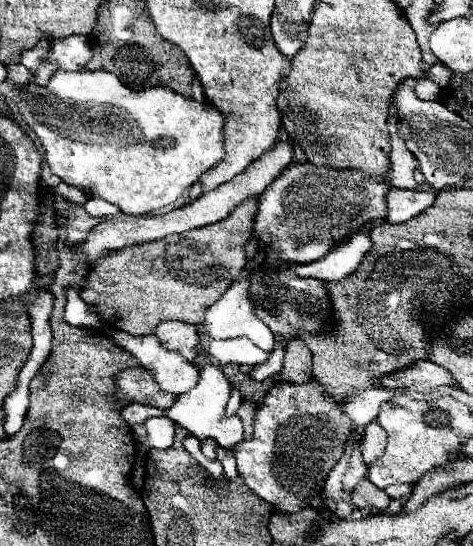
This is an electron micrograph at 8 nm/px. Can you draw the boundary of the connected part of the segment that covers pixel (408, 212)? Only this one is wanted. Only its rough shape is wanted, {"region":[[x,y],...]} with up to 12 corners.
{"region":[[391,188],[385,222],[401,224],[433,204],[427,190]]}

